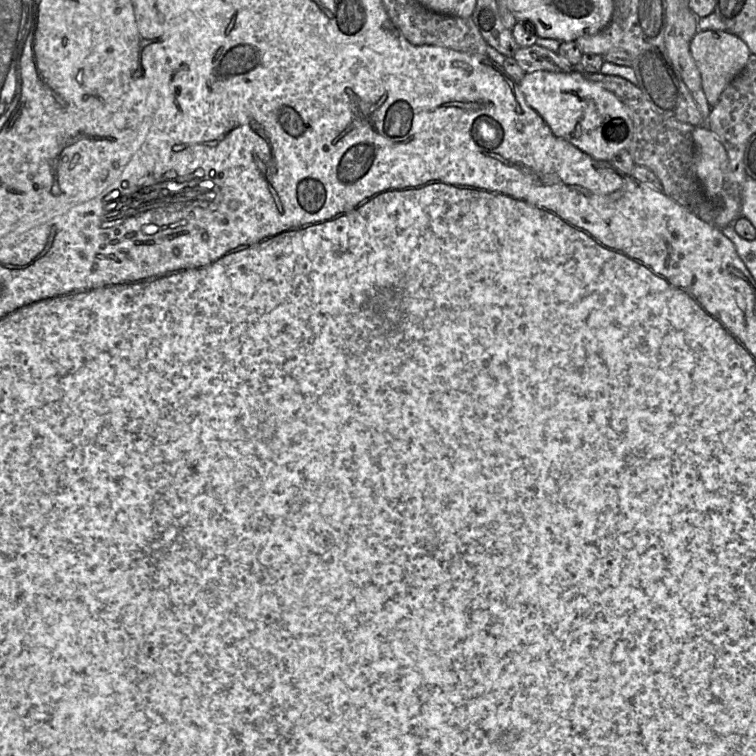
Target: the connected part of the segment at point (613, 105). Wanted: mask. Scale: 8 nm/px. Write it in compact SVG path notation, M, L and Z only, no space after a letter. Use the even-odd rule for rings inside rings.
M581 69L569 73L540 70L526 73L519 88L526 103L542 117L556 137L596 160L609 162L617 153L629 150L634 123L625 105L586 75Z

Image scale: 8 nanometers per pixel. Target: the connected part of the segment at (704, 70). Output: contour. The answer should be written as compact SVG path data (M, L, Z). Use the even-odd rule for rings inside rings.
M698 31L691 41L690 52L700 71L702 90L711 108L729 83L744 69L751 54L737 35L727 31Z

